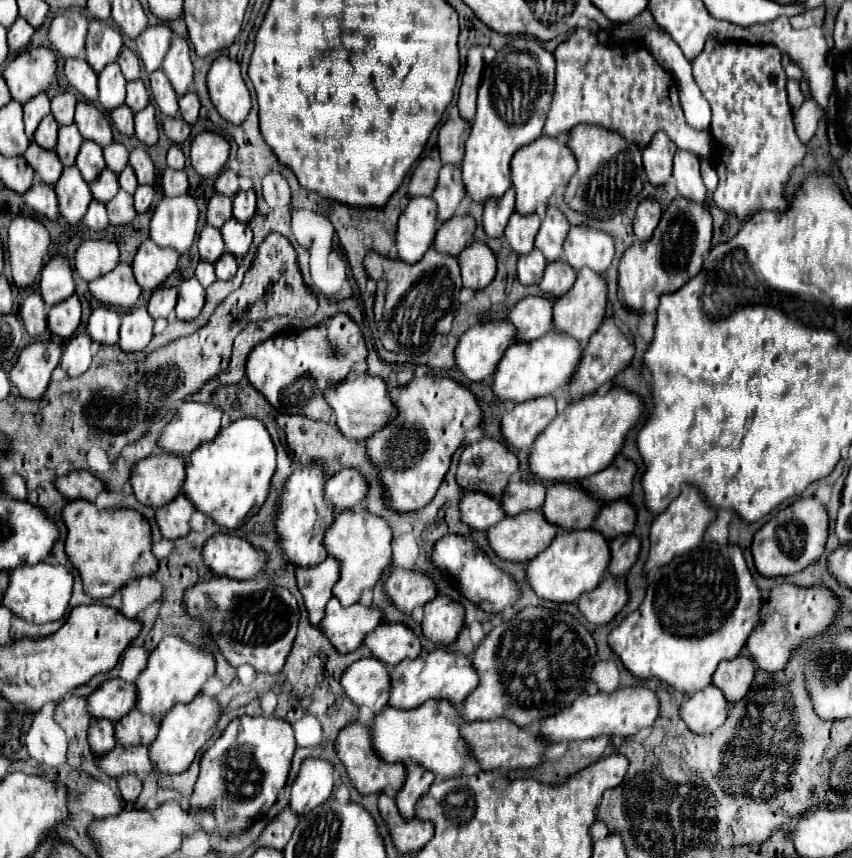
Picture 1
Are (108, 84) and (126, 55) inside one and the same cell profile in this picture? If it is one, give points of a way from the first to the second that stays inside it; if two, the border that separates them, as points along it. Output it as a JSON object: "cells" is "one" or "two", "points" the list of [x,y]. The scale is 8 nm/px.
{"cells":"two","points":[[116,61],[119,63],[123,76],[128,81]]}

